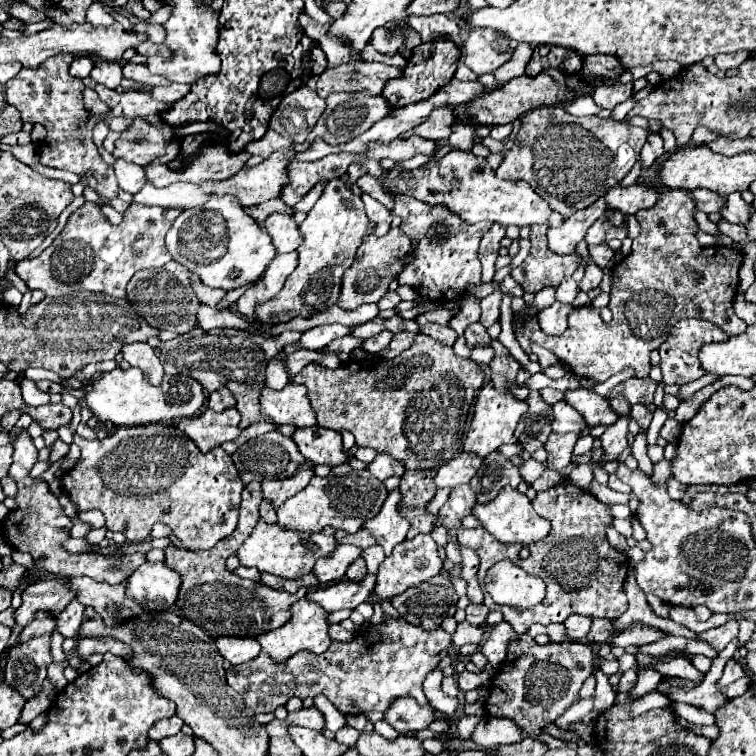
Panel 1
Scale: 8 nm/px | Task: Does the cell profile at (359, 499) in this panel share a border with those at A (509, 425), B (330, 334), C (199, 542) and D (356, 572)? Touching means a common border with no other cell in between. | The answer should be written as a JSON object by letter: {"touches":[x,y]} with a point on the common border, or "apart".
{"A":"apart","B":"apart","C":"apart","D":"apart"}

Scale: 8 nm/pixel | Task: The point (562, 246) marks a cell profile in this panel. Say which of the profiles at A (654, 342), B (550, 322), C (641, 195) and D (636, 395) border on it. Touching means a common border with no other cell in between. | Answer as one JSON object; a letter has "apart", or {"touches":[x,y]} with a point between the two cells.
{"A":"apart","B":"apart","C":{"touches":[606,203]},"D":"apart"}

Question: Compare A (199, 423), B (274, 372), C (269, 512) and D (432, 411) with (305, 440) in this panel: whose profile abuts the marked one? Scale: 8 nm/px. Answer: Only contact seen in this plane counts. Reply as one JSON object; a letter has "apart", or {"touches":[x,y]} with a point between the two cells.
{"A":"apart","B":"apart","C":"apart","D":{"touches":[328,427]}}

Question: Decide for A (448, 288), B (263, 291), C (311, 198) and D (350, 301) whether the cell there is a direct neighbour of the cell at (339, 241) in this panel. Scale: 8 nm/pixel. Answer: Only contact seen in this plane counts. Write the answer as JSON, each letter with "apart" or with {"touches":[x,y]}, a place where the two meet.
{"A":"apart","B":{"touches":[279,289]},"C":{"touches":[318,198]},"D":{"touches":[349,267]}}

